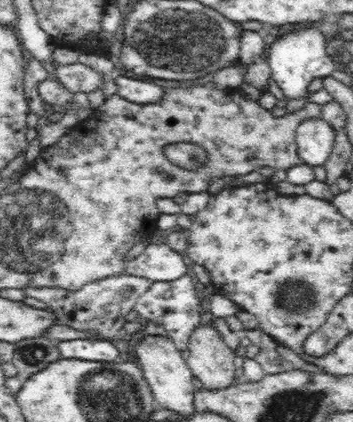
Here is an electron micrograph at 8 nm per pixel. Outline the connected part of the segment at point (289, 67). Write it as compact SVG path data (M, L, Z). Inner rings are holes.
M312 27L291 32L275 40L270 46L267 59L275 83L288 100L306 99L311 94L308 89L311 81L316 77L331 76L331 73L337 69L336 61L335 57L325 52L325 37L319 29Z

